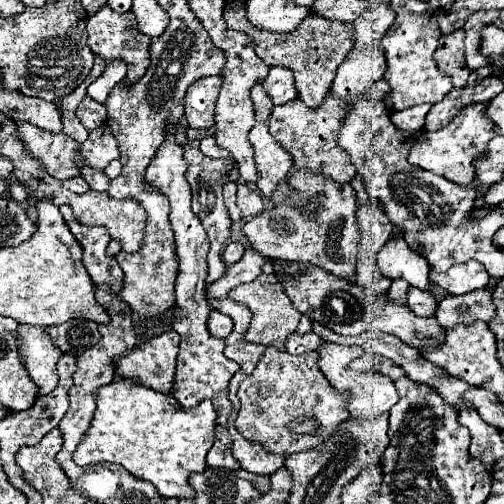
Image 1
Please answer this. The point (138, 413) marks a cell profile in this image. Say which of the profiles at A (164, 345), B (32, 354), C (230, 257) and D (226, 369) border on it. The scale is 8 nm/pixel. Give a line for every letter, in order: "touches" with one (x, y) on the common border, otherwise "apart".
A: touches (146, 385)
B: apart
C: apart
D: touches (215, 419)

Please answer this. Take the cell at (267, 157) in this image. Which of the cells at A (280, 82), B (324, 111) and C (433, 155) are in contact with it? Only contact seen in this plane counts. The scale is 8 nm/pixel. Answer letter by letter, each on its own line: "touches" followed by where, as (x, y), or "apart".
A: touches (267, 94)
B: touches (276, 140)
C: apart

